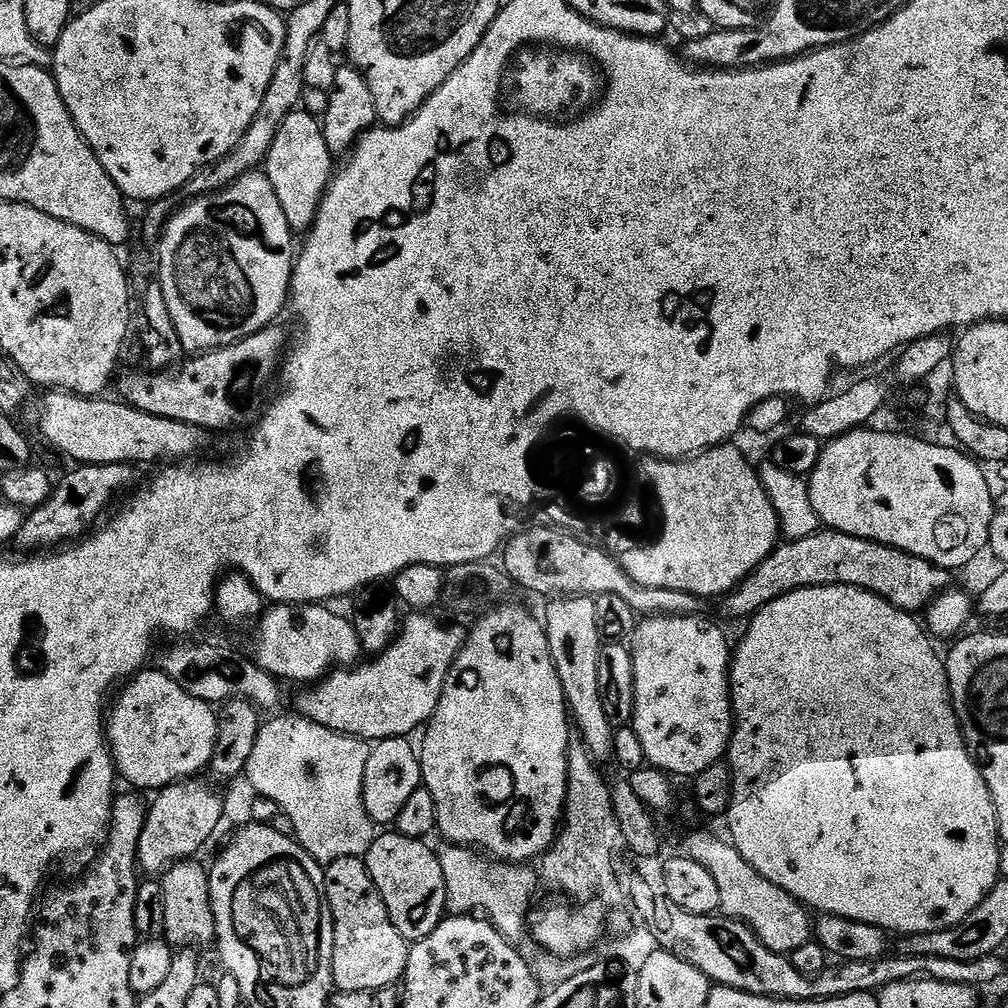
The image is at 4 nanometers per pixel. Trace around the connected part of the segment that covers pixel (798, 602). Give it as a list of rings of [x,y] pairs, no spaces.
[[[822,586],[821,588],[799,588],[774,602],[764,605],[755,616],[747,621],[748,633],[740,640],[740,645],[735,645],[734,655],[730,660],[730,683],[732,685],[732,714],[734,717],[734,727],[732,729],[732,743],[728,745],[726,753],[726,763],[732,770],[732,804],[728,808],[726,817],[727,823],[732,824],[764,824],[764,836],[755,836],[752,832],[744,832],[734,840],[740,854],[746,858],[758,874],[762,874],[774,886],[786,890],[793,898],[799,900],[801,904],[820,914],[829,916],[841,916],[850,918],[858,922],[866,922],[870,926],[878,926],[882,931],[895,934],[900,932],[901,937],[917,936],[918,934],[930,934],[931,932],[941,932],[947,928],[958,926],[974,909],[980,905],[984,899],[996,887],[996,881],[1001,879],[1000,875],[1000,849],[1002,841],[998,830],[998,818],[994,810],[994,798],[986,786],[986,778],[982,778],[976,759],[968,752],[968,744],[964,740],[964,734],[960,730],[960,720],[952,710],[952,691],[946,683],[946,664],[943,659],[936,660],[936,648],[930,641],[929,633],[925,625],[917,619],[913,613],[904,612],[901,608],[894,607],[890,602],[886,602],[880,596],[875,596],[872,592],[867,592],[854,586]]]

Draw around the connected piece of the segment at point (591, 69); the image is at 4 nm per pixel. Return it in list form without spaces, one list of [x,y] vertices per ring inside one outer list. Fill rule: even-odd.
[[[520,40],[500,68],[496,116],[500,120],[536,120],[536,124],[552,124],[552,128],[572,128],[572,124],[588,120],[592,112],[600,112],[608,92],[612,92],[612,72],[604,68],[604,60],[596,52],[576,48],[576,44],[556,44],[556,40]]]

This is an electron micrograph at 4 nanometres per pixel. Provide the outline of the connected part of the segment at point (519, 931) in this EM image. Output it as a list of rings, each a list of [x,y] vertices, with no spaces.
[[[447,845],[444,848],[438,855],[446,881],[445,911],[453,916],[471,915],[480,911],[508,940],[520,942],[523,936],[525,938],[529,914],[532,910],[532,905],[530,905],[532,894],[537,886],[540,886],[537,869],[530,864],[510,865],[506,862],[491,862],[477,851],[461,845]]]

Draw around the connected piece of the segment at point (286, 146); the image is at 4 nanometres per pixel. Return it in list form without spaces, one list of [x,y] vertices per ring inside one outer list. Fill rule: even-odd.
[[[307,110],[291,112],[278,126],[278,138],[270,146],[270,154],[265,158],[262,171],[267,176],[274,194],[278,194],[278,203],[290,222],[293,233],[304,234],[316,221],[324,193],[332,183],[334,157],[330,146],[326,146],[326,134],[323,123]]]

